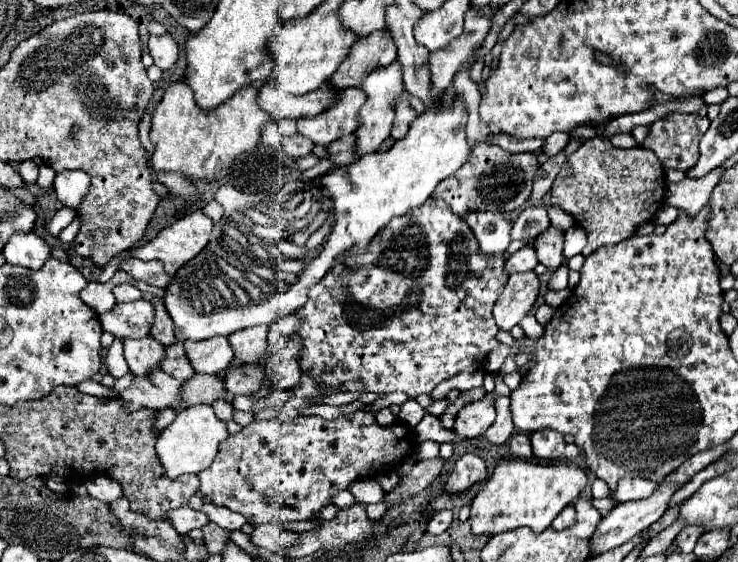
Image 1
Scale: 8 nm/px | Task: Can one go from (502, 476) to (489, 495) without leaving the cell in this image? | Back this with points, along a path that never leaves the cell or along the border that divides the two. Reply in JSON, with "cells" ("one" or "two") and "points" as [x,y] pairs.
{"cells":"one","points":[[494,486]]}

